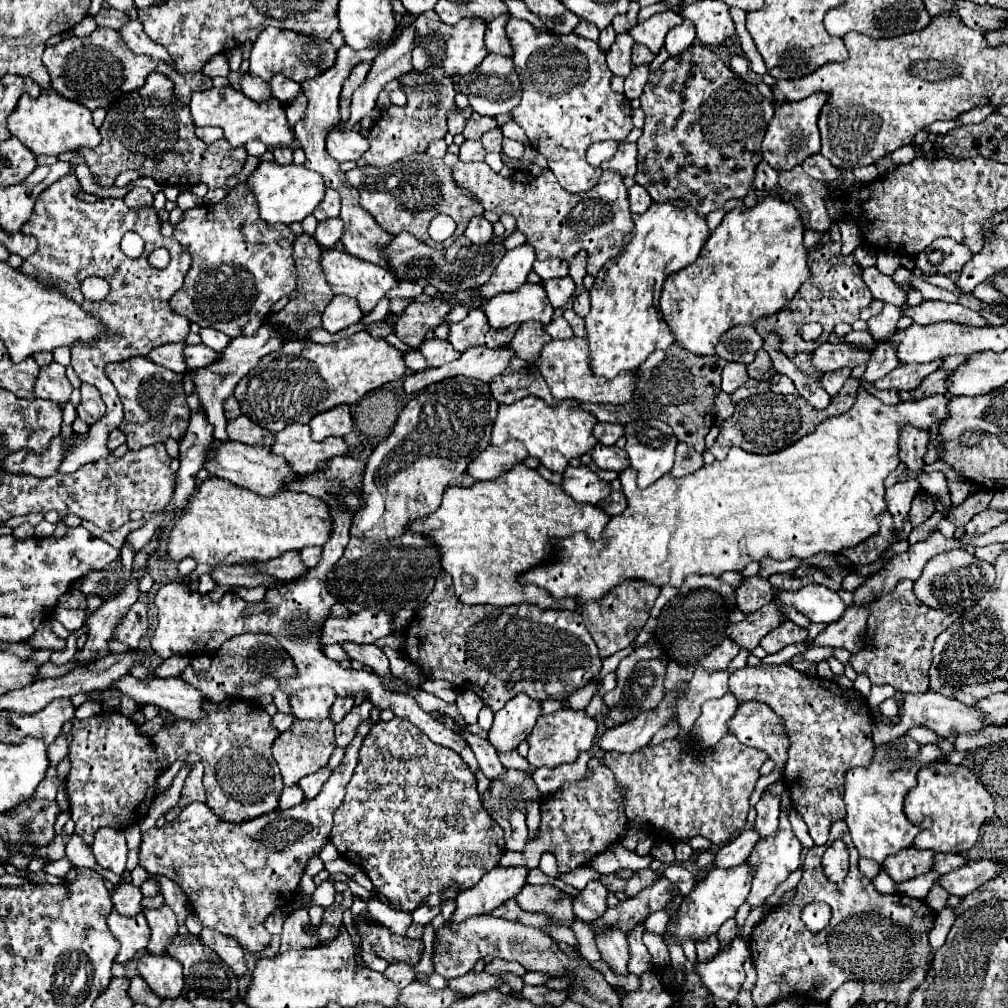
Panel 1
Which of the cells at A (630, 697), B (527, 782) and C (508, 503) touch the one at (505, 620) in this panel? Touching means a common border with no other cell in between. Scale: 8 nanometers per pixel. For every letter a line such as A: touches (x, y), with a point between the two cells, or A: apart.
A: apart
B: apart
C: touches (502, 606)

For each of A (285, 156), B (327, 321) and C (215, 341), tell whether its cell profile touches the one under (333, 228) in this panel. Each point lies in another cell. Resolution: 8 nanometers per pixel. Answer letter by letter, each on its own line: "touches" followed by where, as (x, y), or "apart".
A: apart
B: apart
C: apart

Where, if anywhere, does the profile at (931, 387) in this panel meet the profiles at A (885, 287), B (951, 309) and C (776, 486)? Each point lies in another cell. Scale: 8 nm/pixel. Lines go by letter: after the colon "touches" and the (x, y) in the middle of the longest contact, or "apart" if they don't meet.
A: apart
B: apart
C: touches (931, 396)

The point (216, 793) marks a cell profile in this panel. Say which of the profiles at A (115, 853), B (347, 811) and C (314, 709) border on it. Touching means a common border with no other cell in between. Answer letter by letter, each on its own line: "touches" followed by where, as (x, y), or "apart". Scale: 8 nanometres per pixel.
A: apart
B: apart
C: apart

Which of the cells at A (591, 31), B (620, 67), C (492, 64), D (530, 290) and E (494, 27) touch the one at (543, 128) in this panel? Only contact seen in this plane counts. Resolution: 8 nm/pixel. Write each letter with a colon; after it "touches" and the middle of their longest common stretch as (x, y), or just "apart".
A: touches (584, 37)
B: touches (607, 66)
C: touches (521, 83)
D: apart
E: touches (508, 37)

